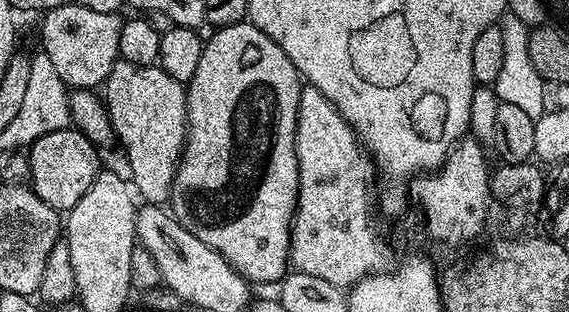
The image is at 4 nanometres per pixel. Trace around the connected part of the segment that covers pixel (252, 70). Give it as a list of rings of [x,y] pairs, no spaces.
[[[242,20],[236,25],[225,25],[217,28],[216,33],[204,42],[202,59],[198,62],[198,71],[194,71],[194,79],[187,82],[188,95],[188,140],[184,146],[184,156],[180,159],[180,166],[176,169],[176,178],[172,184],[172,196],[170,198],[170,212],[176,222],[194,239],[202,239],[206,247],[218,251],[249,283],[257,281],[260,285],[268,285],[279,282],[289,272],[290,243],[292,242],[292,217],[296,214],[296,200],[298,199],[298,187],[300,186],[300,172],[298,171],[298,159],[296,158],[296,120],[298,119],[298,107],[300,106],[300,91],[302,78],[299,71],[290,63],[286,51],[270,39],[257,25]]]

